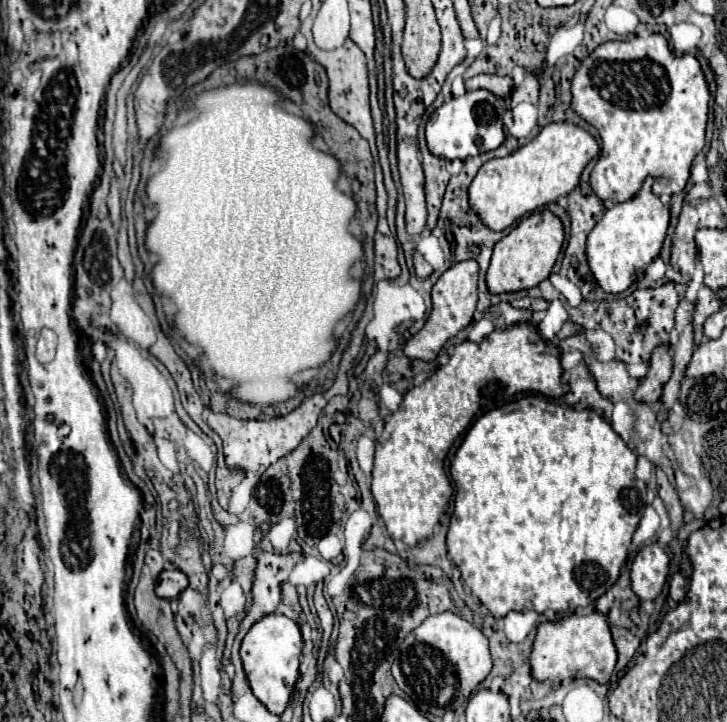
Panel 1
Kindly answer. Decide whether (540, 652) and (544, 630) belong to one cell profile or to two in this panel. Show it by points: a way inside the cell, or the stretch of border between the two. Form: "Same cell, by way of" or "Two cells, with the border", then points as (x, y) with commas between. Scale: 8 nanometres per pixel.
Same cell, by way of (539, 641)

